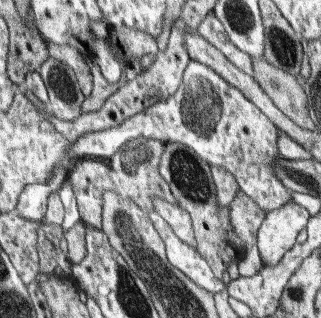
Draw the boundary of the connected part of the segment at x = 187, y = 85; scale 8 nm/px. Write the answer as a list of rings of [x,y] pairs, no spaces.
[[[189,60],[183,72],[179,89],[168,99],[159,101],[144,111],[125,119],[119,125],[91,131],[79,136],[67,151],[67,161],[55,167],[47,183],[26,185],[18,199],[17,209],[23,219],[37,223],[45,217],[47,200],[53,191],[59,191],[67,180],[69,161],[80,161],[87,155],[110,158],[128,141],[142,137],[162,142],[177,142],[190,147],[210,167],[225,167],[237,178],[237,183],[247,196],[253,198],[265,210],[277,209],[287,202],[293,202],[291,189],[287,189],[281,179],[273,175],[271,166],[277,160],[277,127],[255,106],[242,90],[228,82],[207,64]]]

